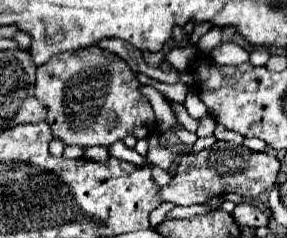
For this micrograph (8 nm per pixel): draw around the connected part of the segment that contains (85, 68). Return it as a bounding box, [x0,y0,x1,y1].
[36,45,156,147]

